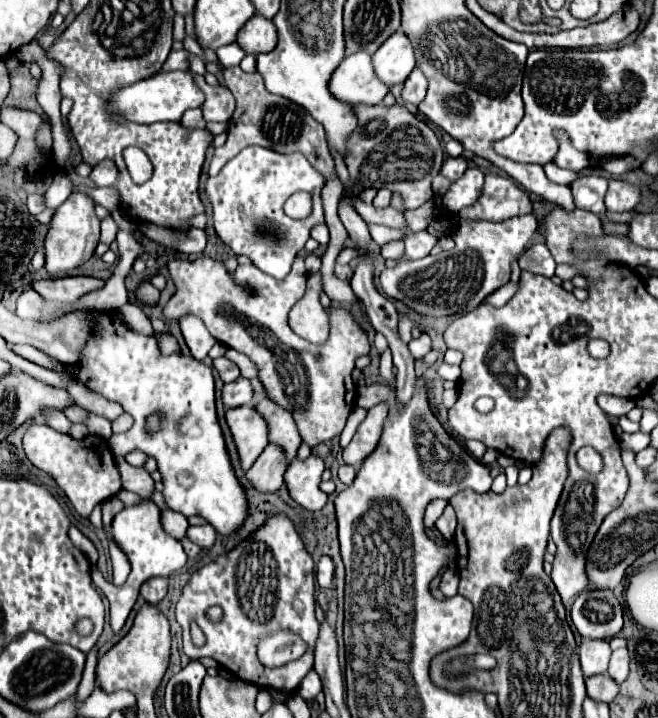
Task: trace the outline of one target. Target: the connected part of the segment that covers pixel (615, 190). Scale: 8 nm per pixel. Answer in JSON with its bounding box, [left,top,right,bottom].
[605,178,639,212]

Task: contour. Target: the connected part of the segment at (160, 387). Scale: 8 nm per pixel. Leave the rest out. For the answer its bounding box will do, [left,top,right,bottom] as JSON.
[65,312,247,536]

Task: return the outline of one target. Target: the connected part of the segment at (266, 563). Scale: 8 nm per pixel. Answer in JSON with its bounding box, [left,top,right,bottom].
[175,512,319,694]

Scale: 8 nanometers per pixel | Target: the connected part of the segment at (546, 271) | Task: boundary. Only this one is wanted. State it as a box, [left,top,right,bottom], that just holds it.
[519,242,555,278]

